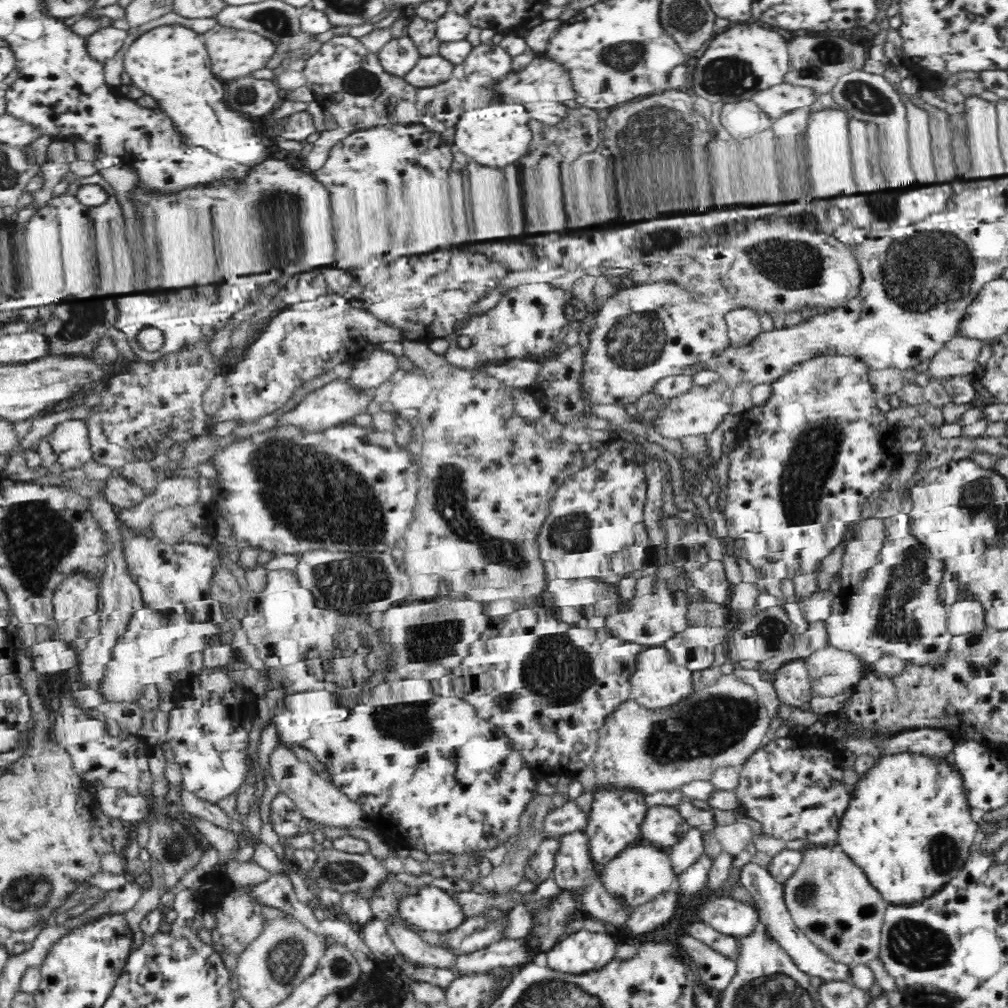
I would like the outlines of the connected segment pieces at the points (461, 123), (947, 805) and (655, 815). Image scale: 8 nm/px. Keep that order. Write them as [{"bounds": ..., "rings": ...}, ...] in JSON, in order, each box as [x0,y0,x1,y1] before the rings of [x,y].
[{"bounds":[454,100,532,169],"rings":[[[498,100],[484,108],[465,112],[455,126],[455,144],[454,148],[466,154],[474,161],[484,166],[496,167],[503,169],[512,166],[514,160],[518,160],[528,152],[528,144],[530,144],[532,135],[529,128],[531,118],[524,104],[513,101]]]},{"bounds":[837,750,988,904],"rings":[[[901,750],[898,753],[875,753],[875,764],[862,776],[857,776],[850,781],[850,796],[848,806],[840,818],[837,828],[837,844],[844,850],[856,864],[863,868],[871,885],[877,888],[886,900],[892,904],[898,902],[916,902],[922,900],[924,896],[934,894],[940,890],[954,874],[962,870],[964,863],[972,856],[972,851],[980,844],[988,834],[985,827],[985,818],[974,811],[968,798],[968,788],[965,787],[964,775],[960,773],[960,766],[956,765],[951,756],[932,757],[919,750]]]},{"bounds":[639,806,691,850],"rings":[[[650,806],[644,817],[639,840],[669,850],[686,838],[691,825],[677,807]]]}]

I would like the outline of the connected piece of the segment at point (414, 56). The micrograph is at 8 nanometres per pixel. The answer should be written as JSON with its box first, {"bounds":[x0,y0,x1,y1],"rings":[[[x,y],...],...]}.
{"bounds":[377,31,421,77],"rings":[[[401,31],[377,52],[379,61],[390,74],[404,77],[419,63],[421,54],[416,43]]]}

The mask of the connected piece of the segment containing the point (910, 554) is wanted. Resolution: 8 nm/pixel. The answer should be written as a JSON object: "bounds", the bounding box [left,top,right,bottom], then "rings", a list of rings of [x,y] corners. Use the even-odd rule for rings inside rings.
{"bounds":[823,509,952,667],"rings":[[[893,509],[892,516],[884,514],[881,518],[884,523],[884,546],[880,548],[878,562],[866,571],[864,578],[859,582],[857,587],[850,589],[849,591],[838,591],[837,596],[834,597],[831,615],[826,620],[823,620],[824,627],[826,627],[826,644],[843,651],[854,653],[860,660],[877,667],[888,666],[890,664],[896,666],[903,663],[909,663],[912,665],[918,664],[918,666],[921,667],[939,667],[941,664],[944,664],[944,658],[947,658],[948,650],[950,650],[952,634],[946,630],[947,607],[938,602],[939,598],[938,594],[936,594],[937,584],[940,584],[940,582],[938,582],[938,580],[940,580],[940,572],[936,572],[936,564],[934,564],[936,560],[928,558],[928,554],[926,554],[924,546],[922,546],[922,544],[918,544],[918,541],[908,533],[907,519],[902,514],[896,514]],[[890,654],[892,654],[892,656],[898,656],[898,658],[902,658],[902,660],[912,660],[912,662],[894,662],[896,658],[882,658],[882,656],[890,656]]]}

